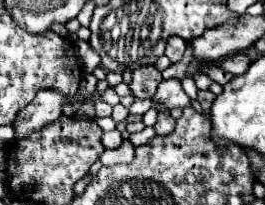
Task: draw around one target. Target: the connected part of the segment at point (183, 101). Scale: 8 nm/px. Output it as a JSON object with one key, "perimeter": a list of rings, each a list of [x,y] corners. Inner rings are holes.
{"perimeter":[[[175,78],[163,80],[159,84],[159,88],[157,88],[155,96],[153,96],[153,102],[155,104],[163,104],[163,108],[169,108],[169,110],[173,110],[173,108],[185,108],[185,106],[191,104],[189,96],[181,88],[181,82],[175,80]]]}

